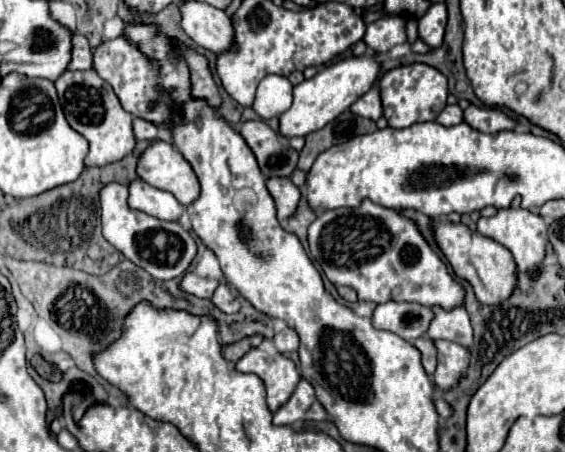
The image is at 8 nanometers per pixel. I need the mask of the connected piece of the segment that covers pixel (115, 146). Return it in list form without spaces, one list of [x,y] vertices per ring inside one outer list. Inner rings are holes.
[[[67,69],[55,81],[55,87],[57,87],[61,107],[65,111],[69,125],[89,141],[89,153],[85,157],[87,167],[91,167],[91,165],[103,167],[105,163],[119,161],[129,151],[133,151],[133,147],[135,147],[135,137],[133,137],[133,129],[131,129],[133,115],[121,107],[115,91],[93,69],[87,69],[87,71],[69,71]]]

